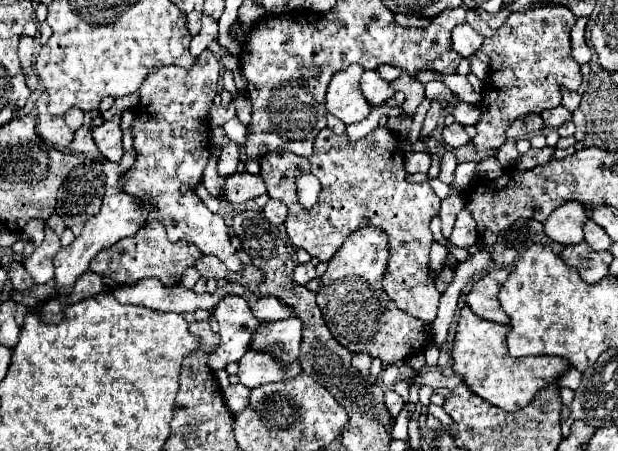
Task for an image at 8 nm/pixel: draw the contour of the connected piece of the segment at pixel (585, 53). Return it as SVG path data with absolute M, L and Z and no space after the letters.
M577 18L573 30L571 30L571 56L577 64L587 64L591 60L591 50L585 44L585 24L587 18Z

